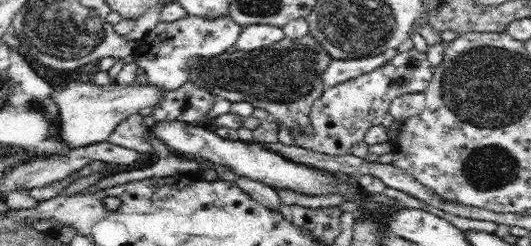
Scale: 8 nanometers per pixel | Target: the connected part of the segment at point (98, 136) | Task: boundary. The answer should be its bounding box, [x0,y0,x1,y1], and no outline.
[49,81,164,150]

